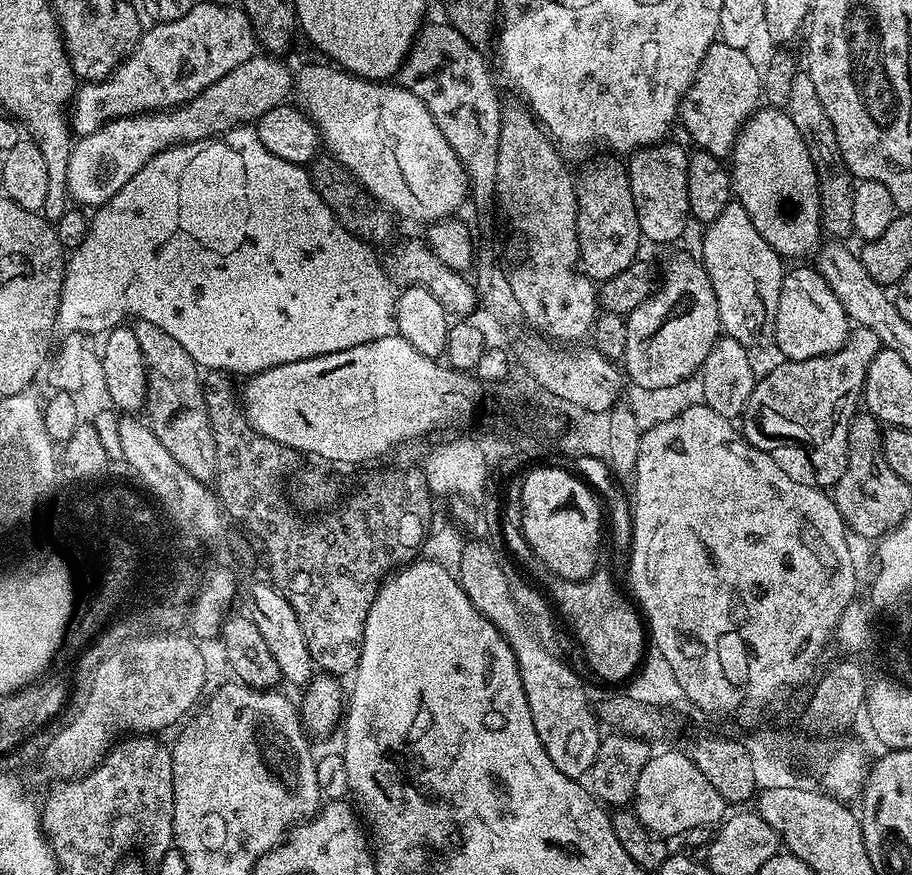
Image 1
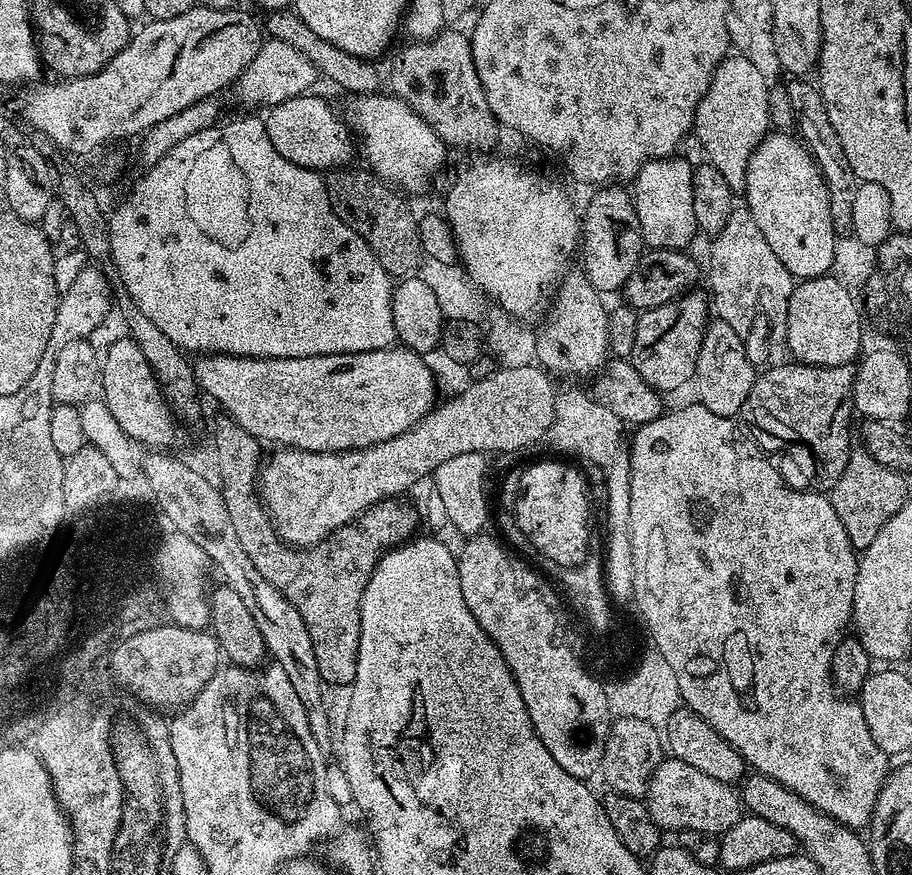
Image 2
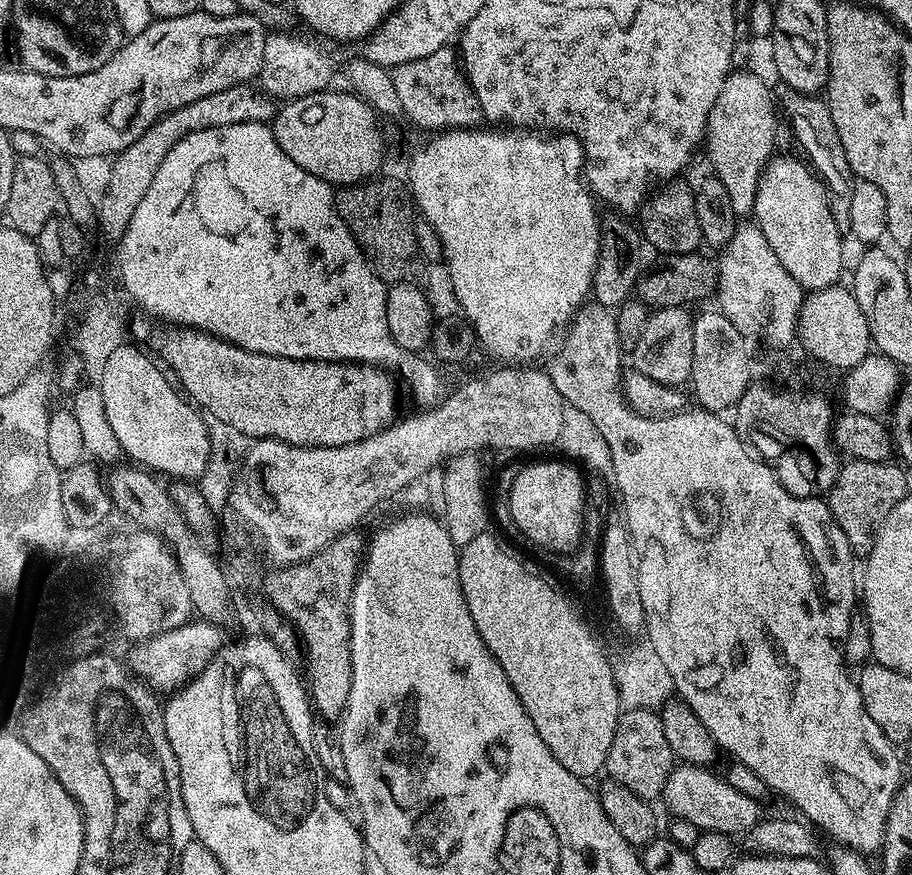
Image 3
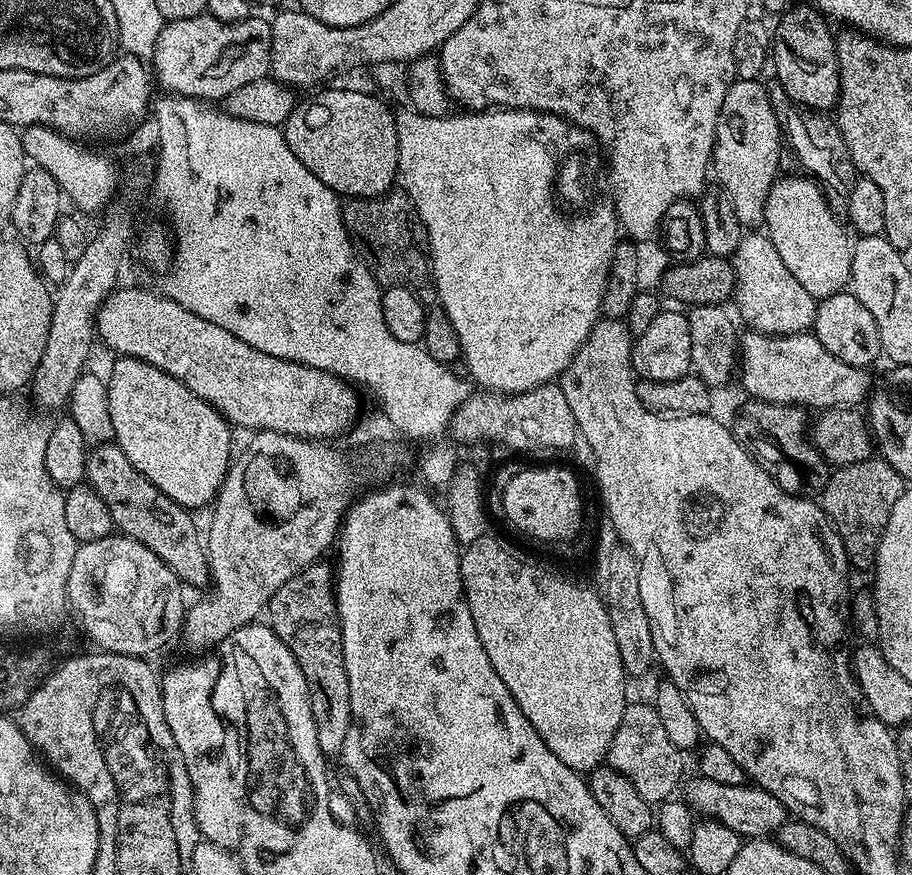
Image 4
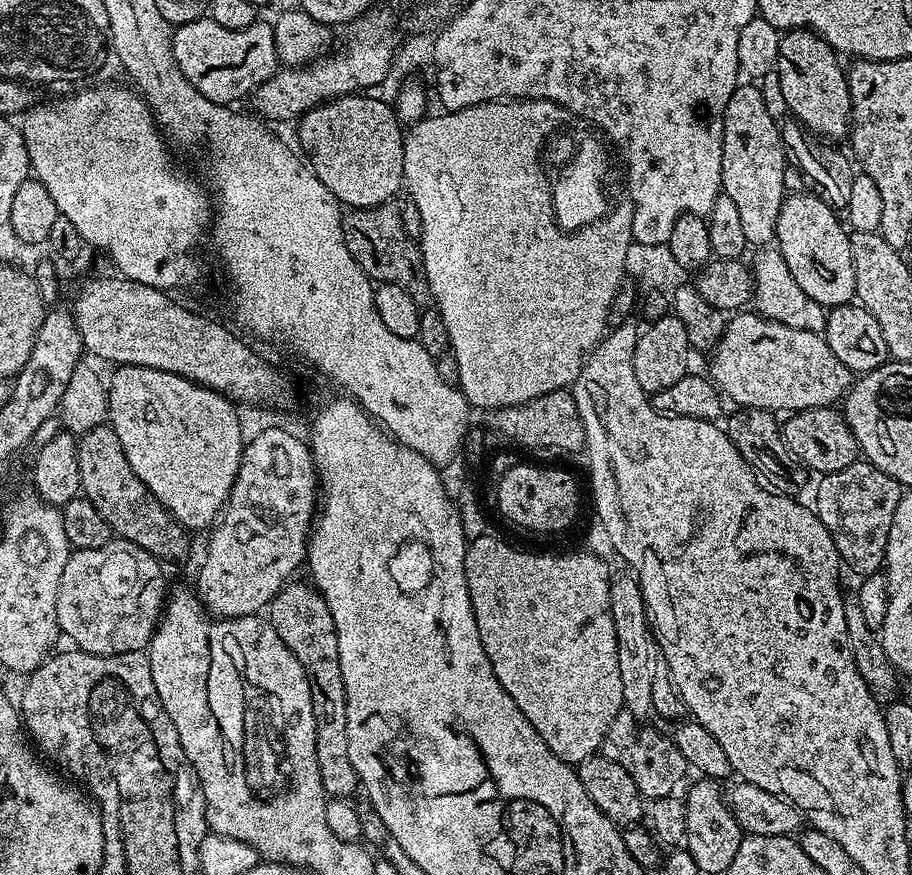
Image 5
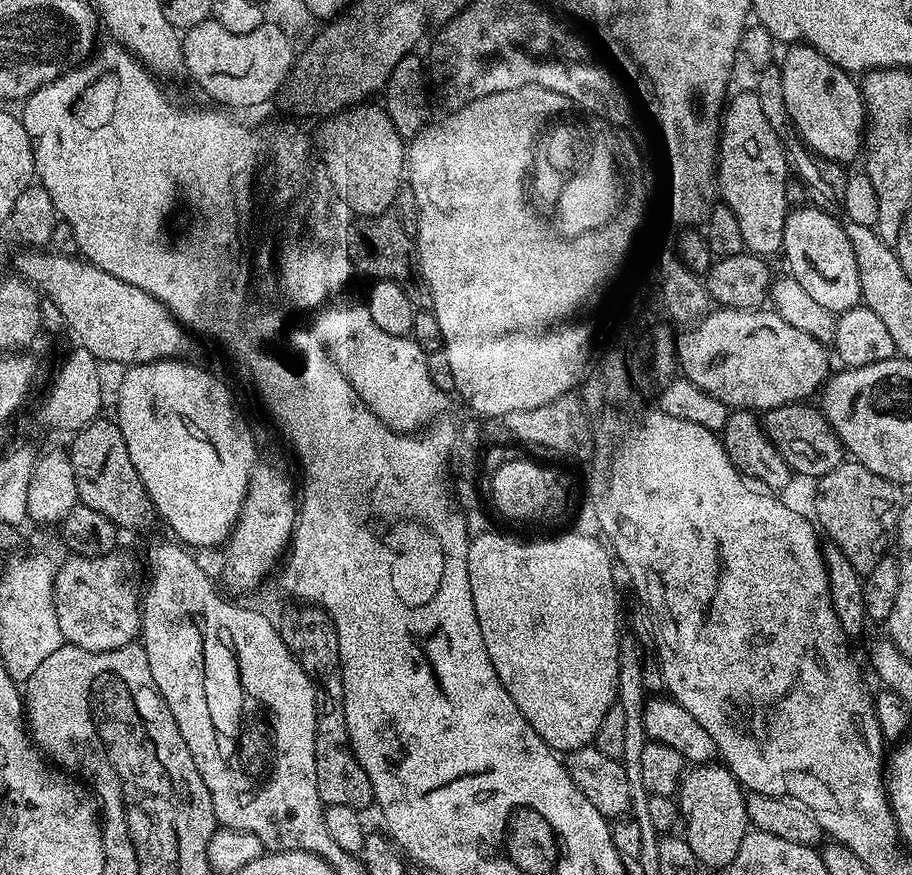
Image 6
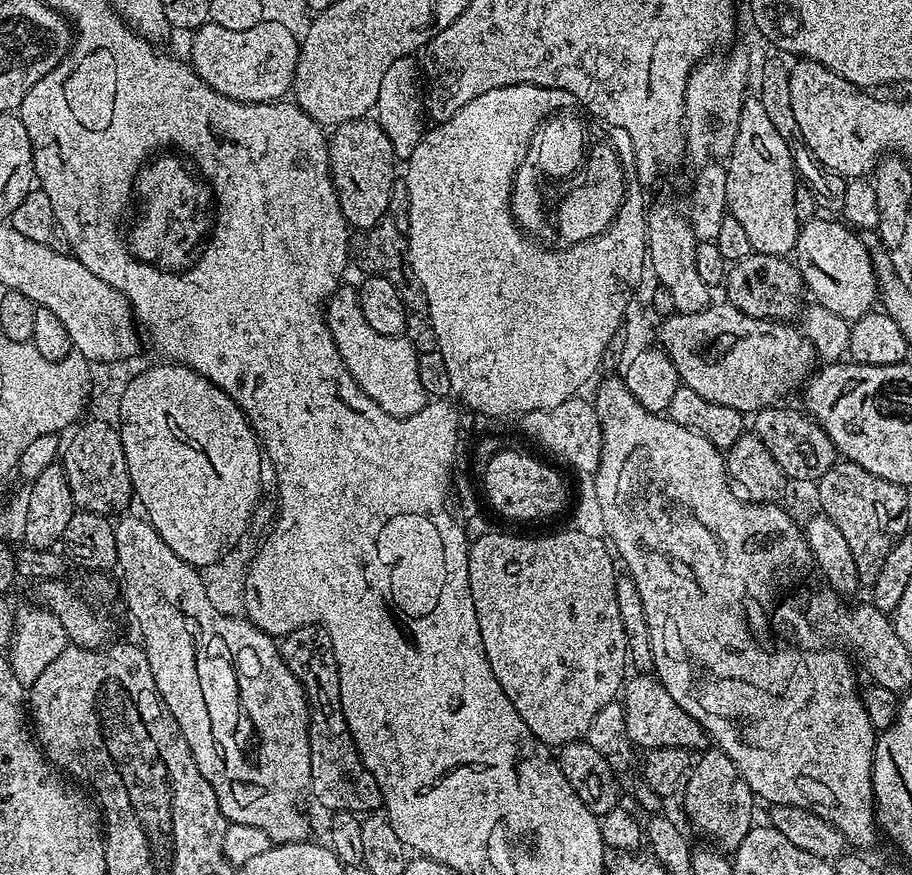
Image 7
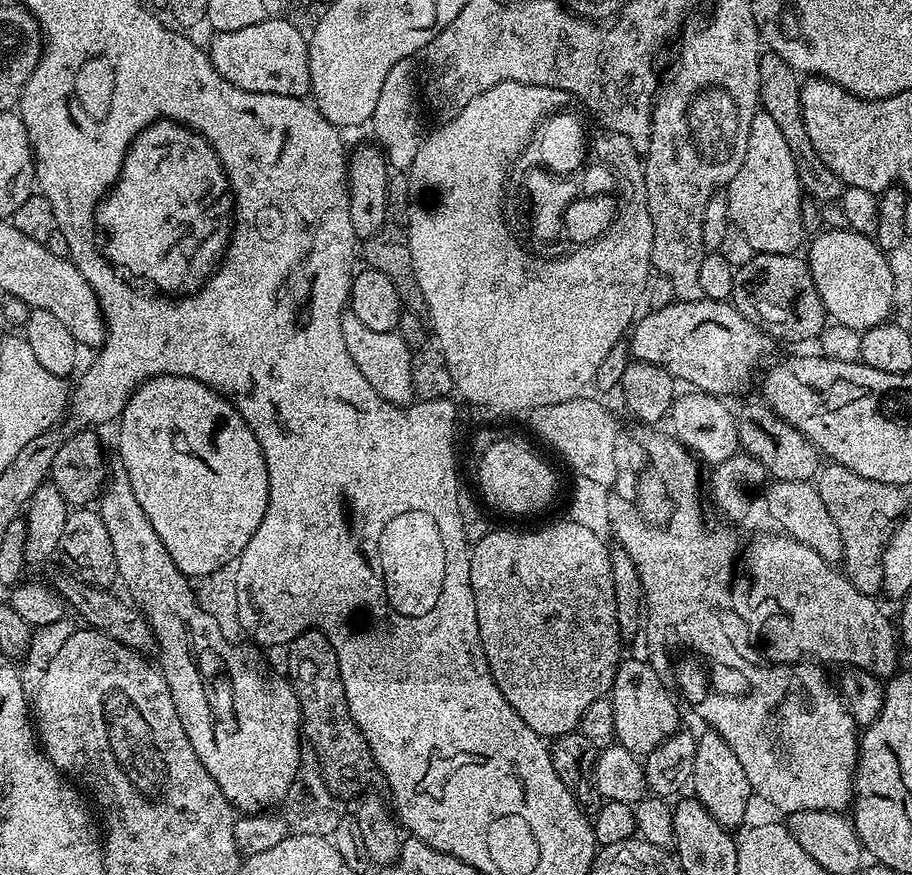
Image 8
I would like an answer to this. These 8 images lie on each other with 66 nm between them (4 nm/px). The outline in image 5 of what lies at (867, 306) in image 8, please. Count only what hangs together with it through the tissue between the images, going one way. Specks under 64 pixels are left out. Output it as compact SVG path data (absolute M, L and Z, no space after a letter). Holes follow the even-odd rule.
M807 190L785 195L778 214L774 244L780 249L782 258L786 258L786 266L790 266L794 282L798 282L798 286L802 286L802 290L806 290L814 302L831 310L840 304L849 303L856 295L854 258L850 254L848 241L850 232L823 198L811 194Z

